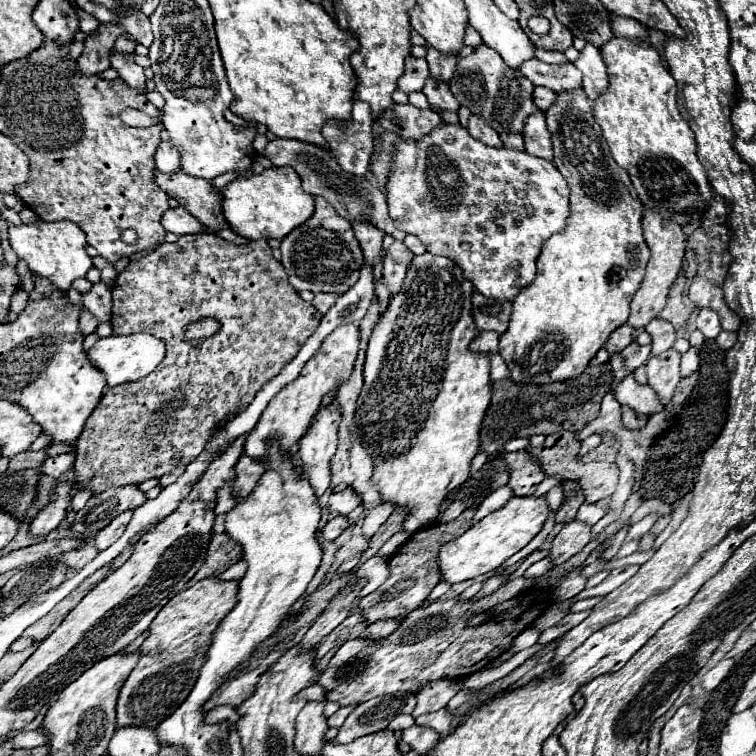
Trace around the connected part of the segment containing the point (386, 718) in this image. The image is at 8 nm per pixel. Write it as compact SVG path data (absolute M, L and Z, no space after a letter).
M391 693L373 697L355 707L355 711L345 719L339 729L339 735L333 739L337 743L349 743L361 735L377 733L393 721L393 717L403 713L413 713L415 697L413 693Z

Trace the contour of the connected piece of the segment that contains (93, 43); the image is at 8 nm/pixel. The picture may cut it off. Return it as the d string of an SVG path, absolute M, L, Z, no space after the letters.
M115 23L99 25L99 29L85 39L85 49L77 59L79 73L97 75L109 69L109 49L121 35L127 35L127 33Z

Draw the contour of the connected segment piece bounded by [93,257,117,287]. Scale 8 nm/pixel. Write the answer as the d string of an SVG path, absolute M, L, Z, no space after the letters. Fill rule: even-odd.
M95 257L93 265L101 271L101 283L105 283L107 287L111 287L113 281L115 281L115 277L117 277L117 271L113 269L113 265L109 261L105 261L103 257Z

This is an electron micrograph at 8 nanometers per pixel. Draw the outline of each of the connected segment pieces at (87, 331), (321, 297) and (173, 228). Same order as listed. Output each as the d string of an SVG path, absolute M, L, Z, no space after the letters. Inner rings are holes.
M87 311L81 313L81 317L79 317L79 327L81 327L83 337L85 337L85 335L91 335L97 325L99 325L99 323L97 323L97 319L95 319L91 313L87 313Z
M319 293L319 295L315 295L315 299L313 299L313 305L315 305L315 309L319 311L319 313L327 313L327 309L337 301L337 297L339 297L339 293Z
M183 207L177 209L167 209L161 217L161 225L165 227L165 231L175 233L175 235L185 235L185 233L201 233L203 225L191 215L187 213Z

